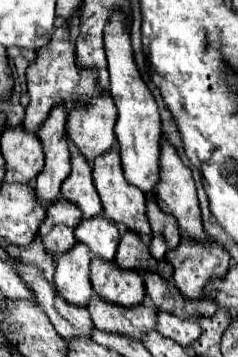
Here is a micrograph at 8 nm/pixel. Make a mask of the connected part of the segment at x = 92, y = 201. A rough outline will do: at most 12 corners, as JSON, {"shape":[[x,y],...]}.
{"shape":[[71,150],[71,174],[61,196],[83,212],[103,210],[91,182],[91,164]]}

